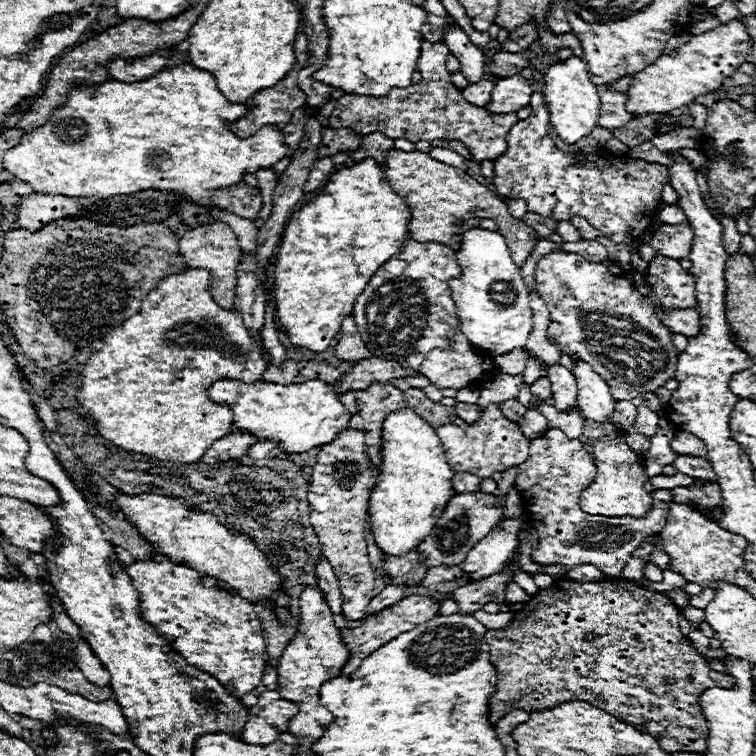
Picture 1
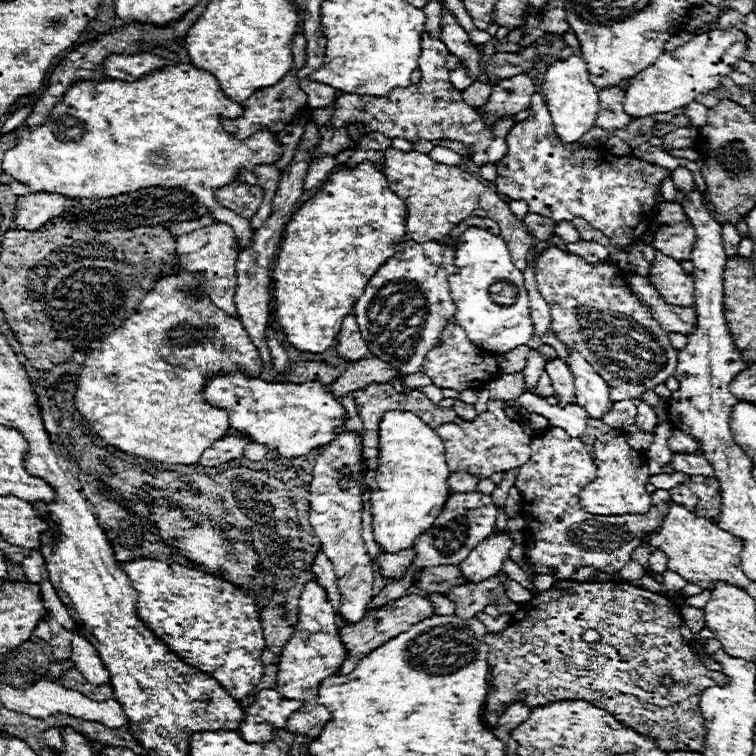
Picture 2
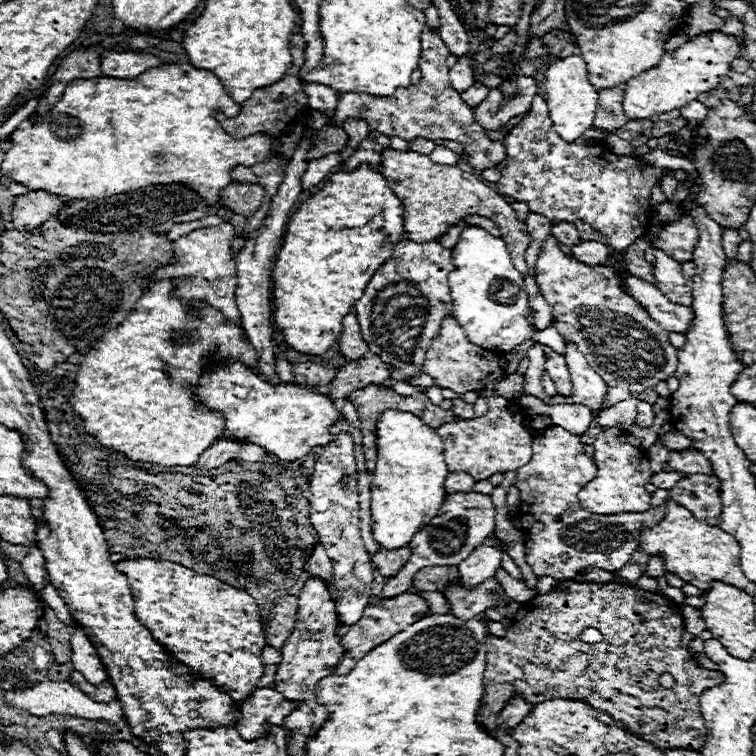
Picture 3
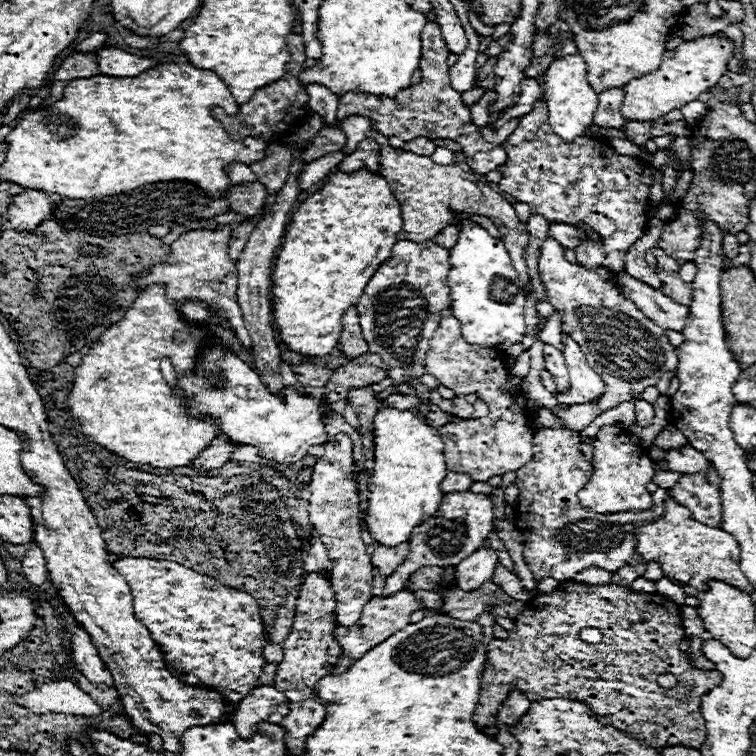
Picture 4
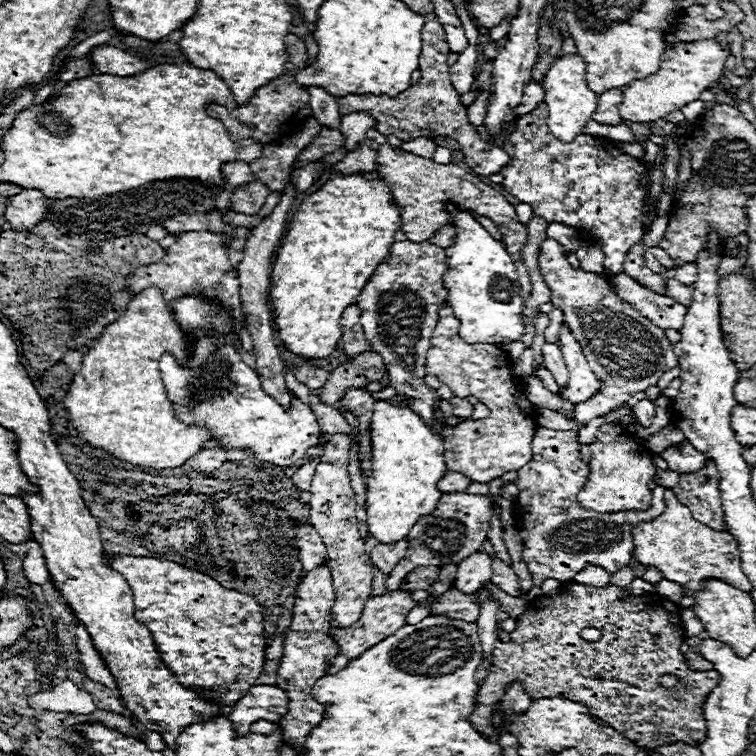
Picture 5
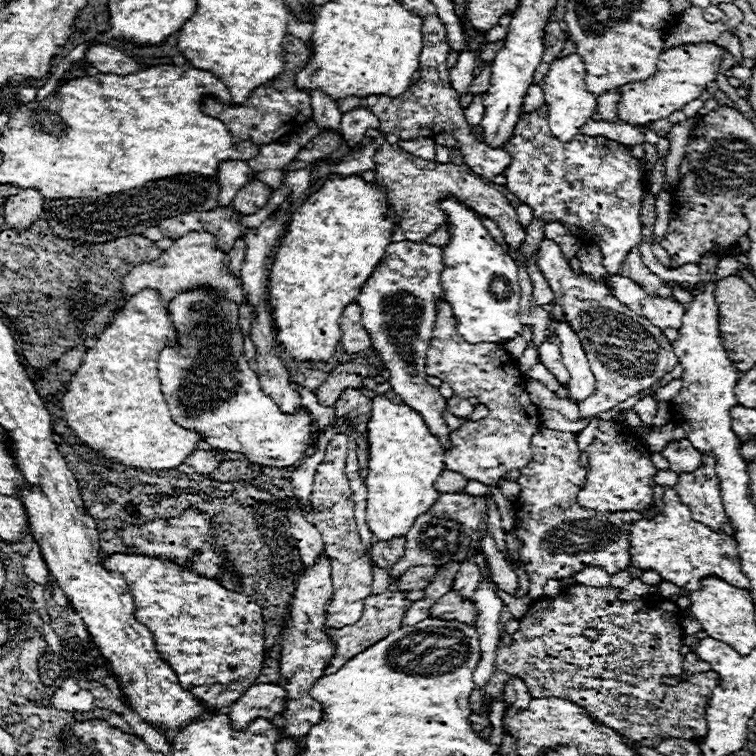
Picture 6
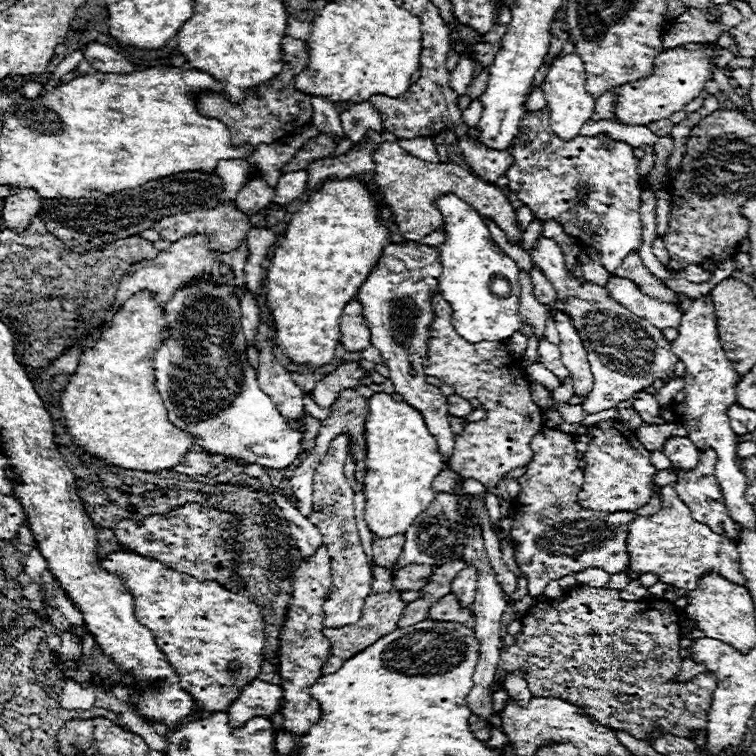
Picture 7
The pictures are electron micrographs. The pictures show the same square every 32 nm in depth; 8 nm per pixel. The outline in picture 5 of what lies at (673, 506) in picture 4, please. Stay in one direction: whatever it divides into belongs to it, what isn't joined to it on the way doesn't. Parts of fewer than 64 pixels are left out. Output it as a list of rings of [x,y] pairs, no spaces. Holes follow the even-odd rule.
[[[666,488],[664,494],[666,510],[658,518],[650,522],[640,522],[632,528],[634,536],[634,560],[642,566],[656,566],[662,572],[662,578],[676,582],[682,588],[690,590],[702,590],[702,580],[718,578],[724,580],[736,588],[742,588],[750,592],[750,582],[740,570],[740,552],[738,542],[728,532],[712,530],[700,522],[696,522],[690,514],[690,510],[680,504],[680,500],[674,496],[672,488]]]

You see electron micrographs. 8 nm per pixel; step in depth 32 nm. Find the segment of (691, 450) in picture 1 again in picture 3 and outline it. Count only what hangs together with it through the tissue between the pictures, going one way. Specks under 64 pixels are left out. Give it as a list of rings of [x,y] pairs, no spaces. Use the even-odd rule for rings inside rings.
[[[672,428],[672,430],[664,436],[664,446],[666,446],[668,450],[684,450],[684,448],[692,448],[690,440],[688,440],[682,432],[678,432],[676,428]]]

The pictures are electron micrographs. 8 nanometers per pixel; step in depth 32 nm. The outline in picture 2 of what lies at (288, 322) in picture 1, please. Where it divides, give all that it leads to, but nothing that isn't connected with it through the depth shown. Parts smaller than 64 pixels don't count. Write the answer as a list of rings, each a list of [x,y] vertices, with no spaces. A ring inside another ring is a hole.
[[[362,162],[356,168],[340,170],[328,176],[324,188],[292,214],[278,250],[278,260],[272,270],[274,282],[274,320],[282,328],[286,340],[302,352],[322,354],[342,330],[344,316],[352,314],[354,302],[362,296],[374,272],[396,252],[396,246],[406,236],[406,204],[390,188],[384,174],[372,162]]]

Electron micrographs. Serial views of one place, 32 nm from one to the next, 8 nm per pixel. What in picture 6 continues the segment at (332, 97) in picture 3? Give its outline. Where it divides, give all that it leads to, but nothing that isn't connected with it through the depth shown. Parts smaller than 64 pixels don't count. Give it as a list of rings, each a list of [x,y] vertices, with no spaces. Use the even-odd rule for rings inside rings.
[[[310,92],[312,96],[312,120],[320,126],[320,130],[328,130],[328,132],[338,132],[342,134],[340,128],[340,110],[338,110],[338,102],[330,100],[326,94],[322,92]]]

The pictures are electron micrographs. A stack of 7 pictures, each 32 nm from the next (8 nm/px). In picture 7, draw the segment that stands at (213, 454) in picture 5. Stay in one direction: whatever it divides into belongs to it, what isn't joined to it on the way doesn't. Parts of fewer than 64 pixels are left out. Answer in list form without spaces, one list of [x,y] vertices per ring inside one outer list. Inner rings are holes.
[[[190,452],[172,470],[186,476],[194,476],[194,474],[208,474],[214,466],[216,466],[214,456],[206,456],[206,452]]]

